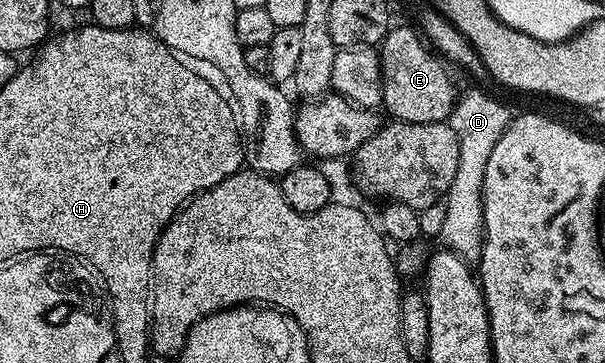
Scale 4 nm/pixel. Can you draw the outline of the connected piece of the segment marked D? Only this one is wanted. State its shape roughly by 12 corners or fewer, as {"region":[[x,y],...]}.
{"region":[[469,91],[447,122],[459,169],[443,200],[448,250],[477,261],[483,173],[509,127],[499,100]]}

